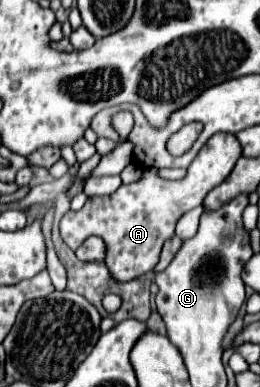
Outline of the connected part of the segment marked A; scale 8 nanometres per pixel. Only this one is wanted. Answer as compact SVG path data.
M212 135L190 163L188 175L182 181L166 181L156 175L156 169L144 169L140 181L120 185L118 191L106 197L88 197L80 211L68 211L60 221L60 235L72 251L92 235L102 237L107 248L105 262L112 277L119 282L132 281L156 267L162 243L174 235L178 217L202 205L208 191L230 175L240 155L242 147L236 135Z

